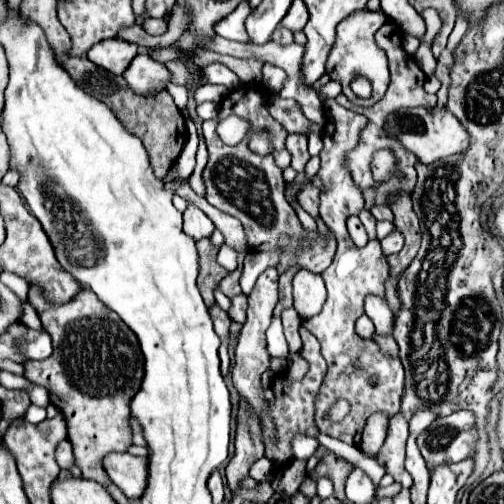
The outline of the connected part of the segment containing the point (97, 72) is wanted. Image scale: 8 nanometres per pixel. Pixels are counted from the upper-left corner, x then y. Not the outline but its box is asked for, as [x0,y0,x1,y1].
[62,56,188,178]

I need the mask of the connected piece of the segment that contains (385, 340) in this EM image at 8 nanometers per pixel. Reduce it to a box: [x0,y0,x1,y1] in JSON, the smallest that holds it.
[374,334,398,356]

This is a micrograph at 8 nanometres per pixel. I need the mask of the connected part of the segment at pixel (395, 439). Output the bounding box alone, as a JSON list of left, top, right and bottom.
[376,412,412,488]

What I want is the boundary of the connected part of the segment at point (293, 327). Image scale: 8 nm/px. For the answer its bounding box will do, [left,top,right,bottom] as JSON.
[282,308,302,352]

